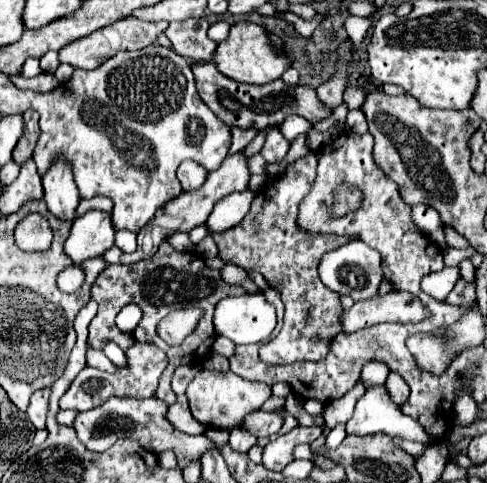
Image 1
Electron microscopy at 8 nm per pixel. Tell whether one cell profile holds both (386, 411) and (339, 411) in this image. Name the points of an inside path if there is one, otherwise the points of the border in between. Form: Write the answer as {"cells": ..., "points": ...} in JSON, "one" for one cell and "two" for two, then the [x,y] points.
{"cells":"two","points":[[345,425],[349,423],[350,418],[354,415],[355,405],[367,389]]}

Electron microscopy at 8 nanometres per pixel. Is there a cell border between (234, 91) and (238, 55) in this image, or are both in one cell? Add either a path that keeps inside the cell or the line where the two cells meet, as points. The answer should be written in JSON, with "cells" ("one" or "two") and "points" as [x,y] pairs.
{"cells":"two","points":[[213,61],[216,68],[224,76],[236,82],[262,85],[281,78]]}

